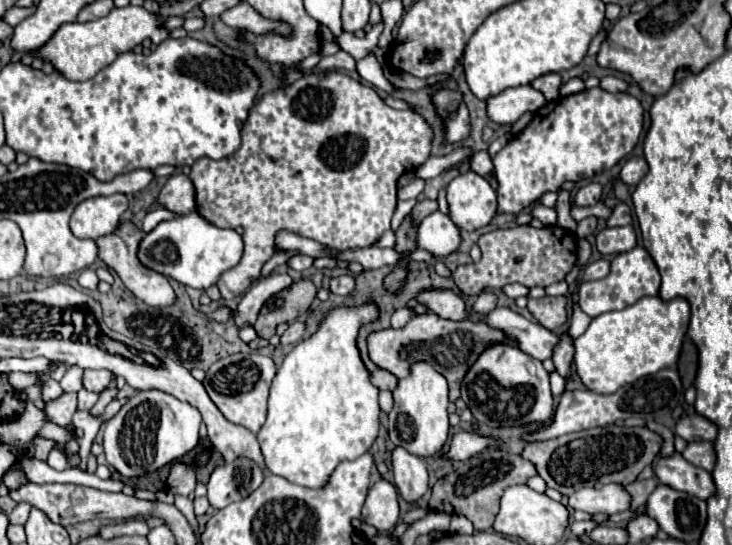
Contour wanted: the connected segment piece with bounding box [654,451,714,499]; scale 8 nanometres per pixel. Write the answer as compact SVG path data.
M678 451L668 457L658 457L654 473L660 483L670 485L676 491L696 495L698 499L708 499L710 495L714 495L712 475L708 471L688 463Z

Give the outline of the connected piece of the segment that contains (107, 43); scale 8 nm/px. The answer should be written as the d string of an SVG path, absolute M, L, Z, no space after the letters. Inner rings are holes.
M122 7L112 9L106 17L88 21L88 23L64 23L54 37L36 51L46 61L52 61L52 65L72 81L86 81L92 79L100 69L110 65L118 55L132 51L136 45L140 45L144 39L150 39L154 45L162 43L170 37L170 29L164 27L164 19L158 13L152 13L144 7Z

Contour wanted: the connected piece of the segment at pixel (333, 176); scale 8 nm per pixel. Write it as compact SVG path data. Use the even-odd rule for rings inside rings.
M322 71L322 73L308 73L304 75L302 79L298 79L296 83L292 85L286 85L284 89L278 89L278 91L272 91L264 97L260 97L260 101L256 103L256 107L252 107L250 111L250 117L248 117L248 123L244 123L244 131L242 131L242 147L228 159L220 159L220 161L214 161L214 159L198 159L194 165L192 165L192 171L190 171L190 179L196 187L196 211L206 219L210 221L212 225L216 227L236 227L236 225L242 225L244 233L242 233L242 239L244 239L244 255L240 259L240 263L232 269L228 269L220 279L218 279L218 289L222 293L224 299L234 299L238 295L242 295L246 289L248 289L248 283L252 279L256 279L260 275L260 267L276 253L276 233L278 231L290 231L290 233L296 233L296 235L302 235L302 237L308 237L308 239L314 239L318 243L322 243L324 247L328 249L334 249L334 251L348 251L348 249L362 249L362 247L370 247L374 245L380 235L384 231L390 229L390 221L392 221L392 215L394 215L394 209L396 209L396 191L398 191L398 179L408 173L408 171L416 171L428 157L430 157L430 141L432 141L432 131L428 129L426 121L406 109L406 111L400 111L400 109L392 109L388 107L378 95L374 89L362 85L360 81L352 79L350 75L346 73L338 73L338 71Z

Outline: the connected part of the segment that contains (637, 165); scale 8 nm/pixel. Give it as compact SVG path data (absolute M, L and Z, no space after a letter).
M632 157L624 163L622 171L620 171L620 179L626 185L636 185L644 175L648 173L648 163L644 157Z

